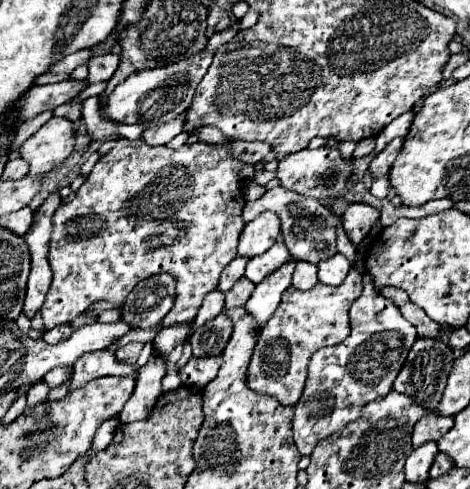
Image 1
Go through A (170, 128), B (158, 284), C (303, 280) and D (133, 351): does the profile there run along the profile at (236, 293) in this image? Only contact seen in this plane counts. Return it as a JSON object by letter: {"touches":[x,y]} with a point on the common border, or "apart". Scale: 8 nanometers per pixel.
{"A":"apart","B":"apart","C":"apart","D":"apart"}

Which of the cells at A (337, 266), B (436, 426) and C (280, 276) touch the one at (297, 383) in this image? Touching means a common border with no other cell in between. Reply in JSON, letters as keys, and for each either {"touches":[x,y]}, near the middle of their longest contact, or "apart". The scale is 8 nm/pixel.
{"A":{"touches":[339,283]},"B":"apart","C":{"touches":[276,308]}}

